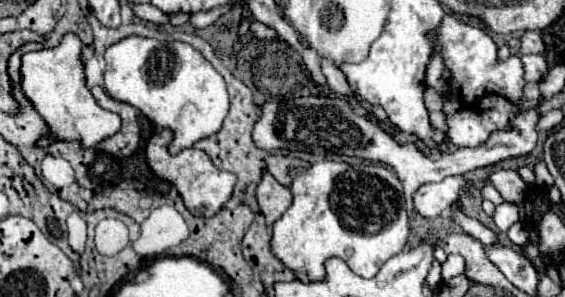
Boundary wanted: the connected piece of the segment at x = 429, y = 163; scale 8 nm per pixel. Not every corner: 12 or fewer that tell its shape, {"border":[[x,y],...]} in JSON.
{"border":[[345,97],[261,105],[265,151],[351,155],[393,167],[405,197],[431,181],[527,155],[539,107],[479,147],[431,155]]}

